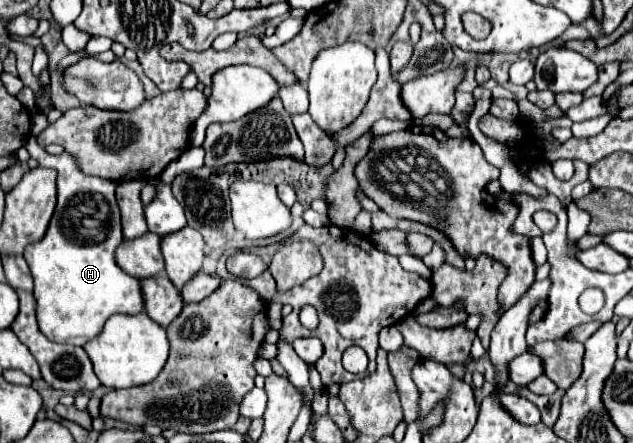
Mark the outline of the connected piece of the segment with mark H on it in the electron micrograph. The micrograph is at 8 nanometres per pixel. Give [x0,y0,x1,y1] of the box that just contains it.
[25,147,141,345]

